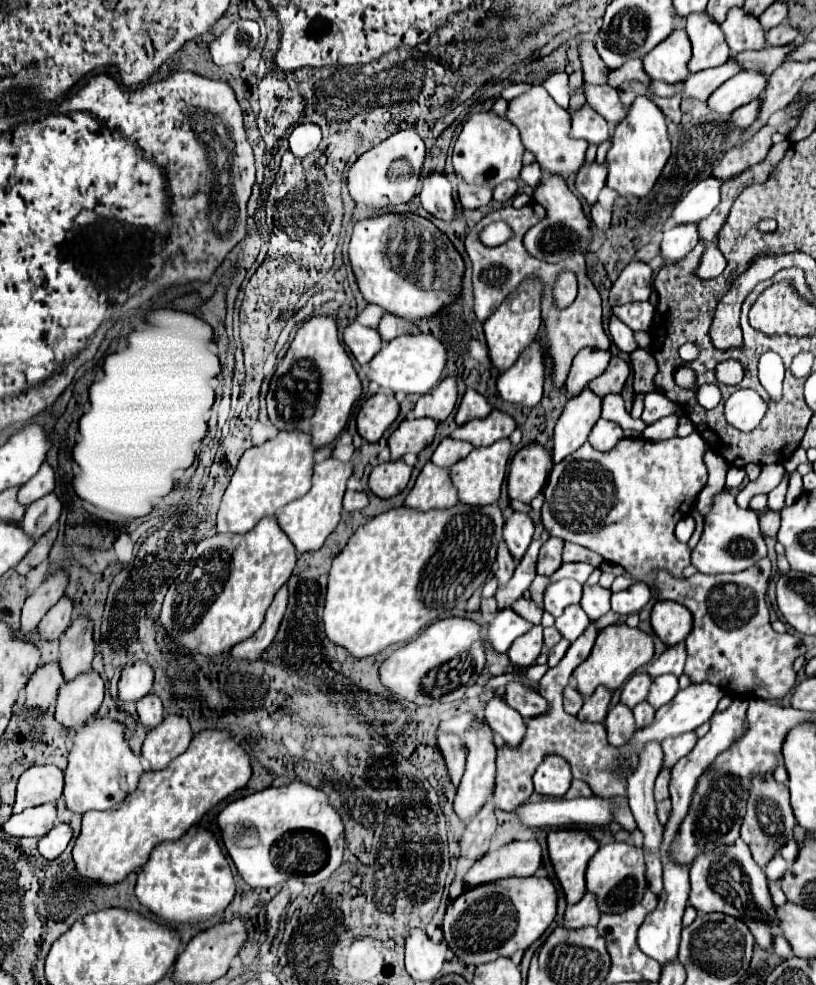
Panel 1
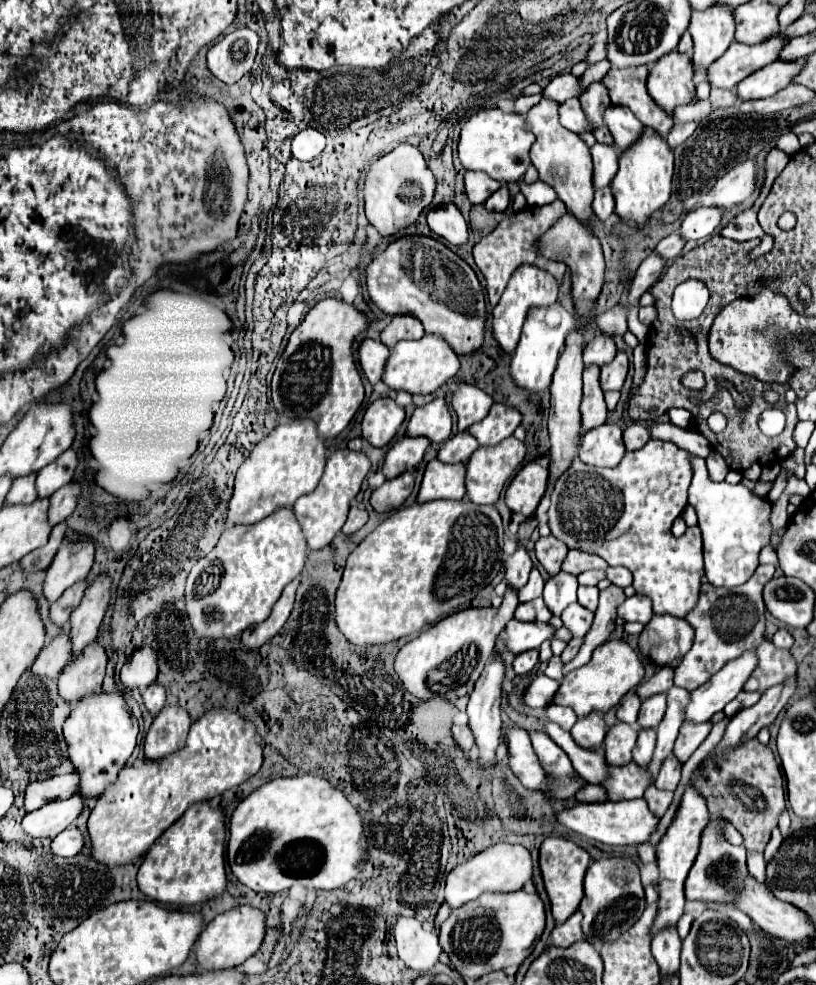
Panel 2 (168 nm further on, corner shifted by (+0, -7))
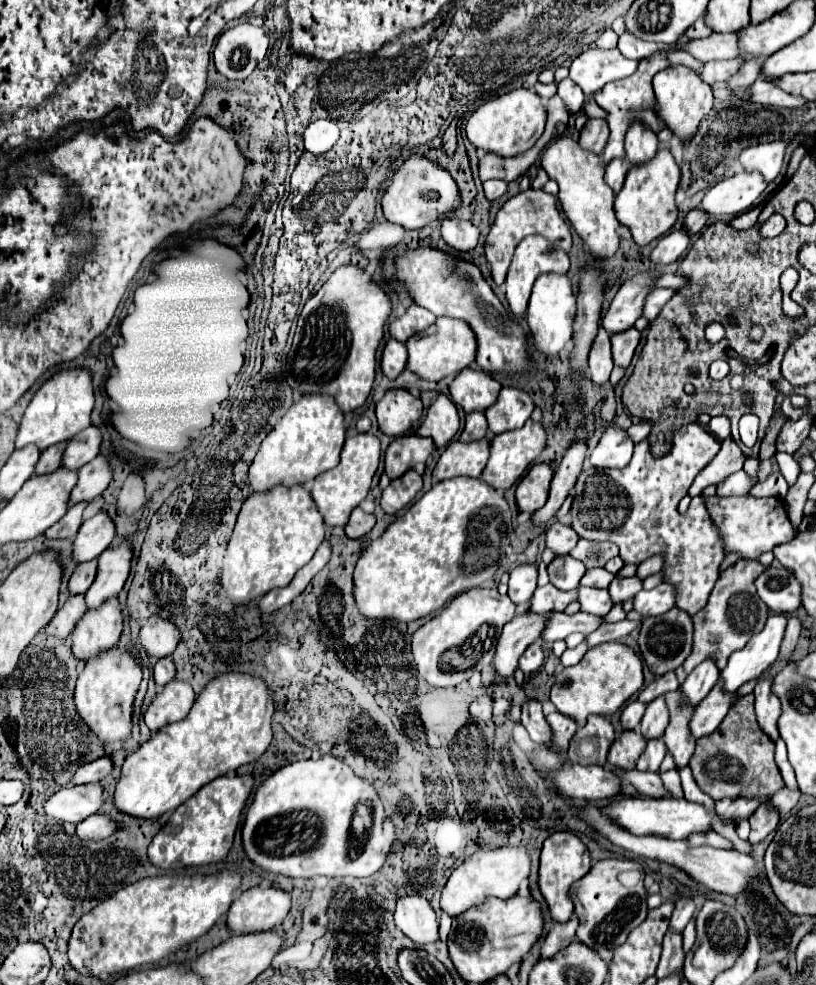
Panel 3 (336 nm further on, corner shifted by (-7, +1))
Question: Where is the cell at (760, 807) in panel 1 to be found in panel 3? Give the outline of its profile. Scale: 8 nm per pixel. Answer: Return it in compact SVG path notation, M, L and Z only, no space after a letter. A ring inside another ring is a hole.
M754 694L740 696L736 704L730 708L720 728L712 732L712 736L702 736L696 742L696 752L688 764L692 768L694 780L702 792L710 798L738 798L738 796L760 796L762 806L756 812L758 816L750 816L750 844L762 842L770 832L778 826L778 814L764 810L764 804L770 802L772 794L784 786L780 770L774 762L774 742L768 734L758 726L754 714Z

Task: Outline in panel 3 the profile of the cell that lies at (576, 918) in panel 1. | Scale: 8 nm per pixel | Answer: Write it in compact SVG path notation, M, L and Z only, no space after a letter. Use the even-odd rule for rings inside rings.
M572 916L564 924L554 924L554 928L548 932L548 936L544 938L544 942L540 946L540 956L542 958L554 956L556 952L560 952L568 944L572 944L576 940L576 928L578 928L578 918L576 916Z

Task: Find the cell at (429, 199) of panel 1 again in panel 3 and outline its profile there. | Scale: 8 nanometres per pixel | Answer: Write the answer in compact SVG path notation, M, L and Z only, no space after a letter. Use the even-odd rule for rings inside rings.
M444 218L442 238L450 248L458 252L470 252L478 244L478 228L472 226L472 222L460 218Z

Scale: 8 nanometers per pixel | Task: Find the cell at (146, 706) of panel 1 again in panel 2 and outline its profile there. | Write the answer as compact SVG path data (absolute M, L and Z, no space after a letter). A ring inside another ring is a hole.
M157 682L151 684L147 690L143 690L143 704L147 706L147 710L151 712L151 716L159 714L161 708L165 706L165 688L159 686Z

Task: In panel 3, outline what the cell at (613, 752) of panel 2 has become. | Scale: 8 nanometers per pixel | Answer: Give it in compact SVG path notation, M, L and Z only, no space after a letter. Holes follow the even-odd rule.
M622 732L622 736L612 744L608 752L608 764L616 768L634 768L640 754L646 748L646 740L638 732Z

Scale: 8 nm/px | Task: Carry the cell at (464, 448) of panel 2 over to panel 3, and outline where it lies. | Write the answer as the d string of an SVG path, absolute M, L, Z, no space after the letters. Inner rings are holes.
M470 412L466 416L466 426L460 434L460 440L464 442L472 442L472 440L480 440L488 434L488 424L486 424L486 416L484 412Z

